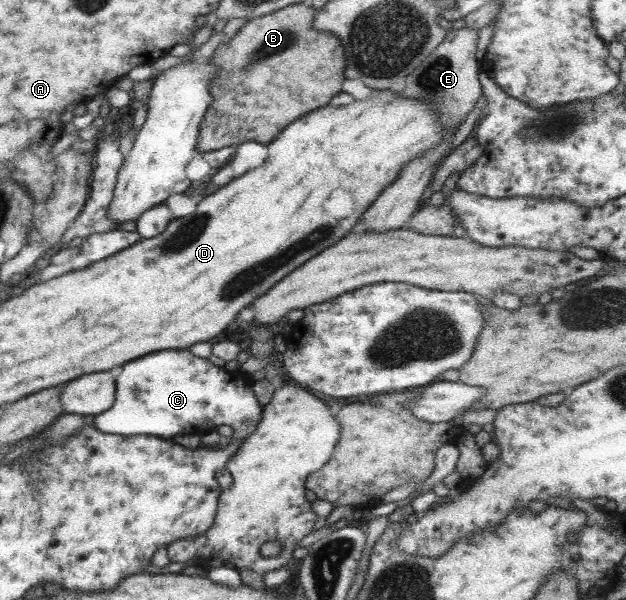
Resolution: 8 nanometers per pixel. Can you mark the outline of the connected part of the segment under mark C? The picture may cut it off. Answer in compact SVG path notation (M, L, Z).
M188 349L146 354L123 364L115 374L115 402L105 412L93 415L95 428L105 434L175 439L183 433L198 434L225 424L232 428L229 439L243 442L262 417L251 388L254 381L248 374L240 370L225 373L222 367L193 356Z

